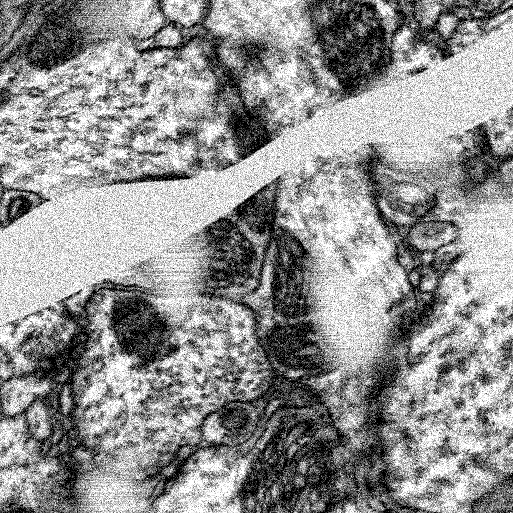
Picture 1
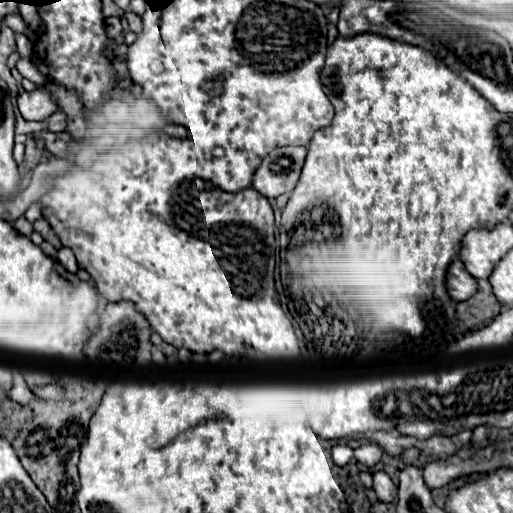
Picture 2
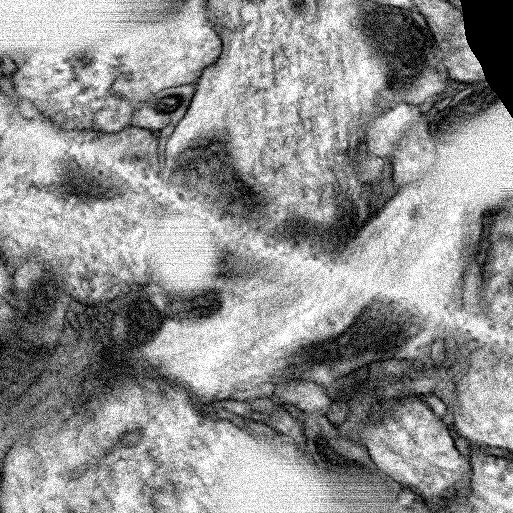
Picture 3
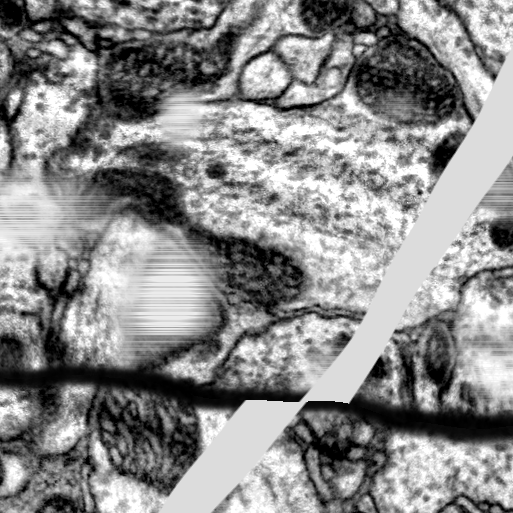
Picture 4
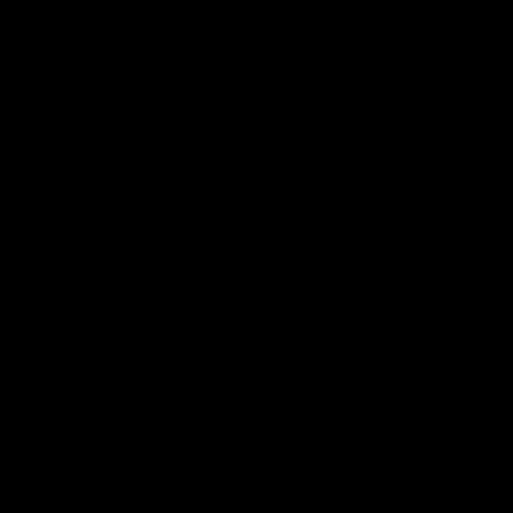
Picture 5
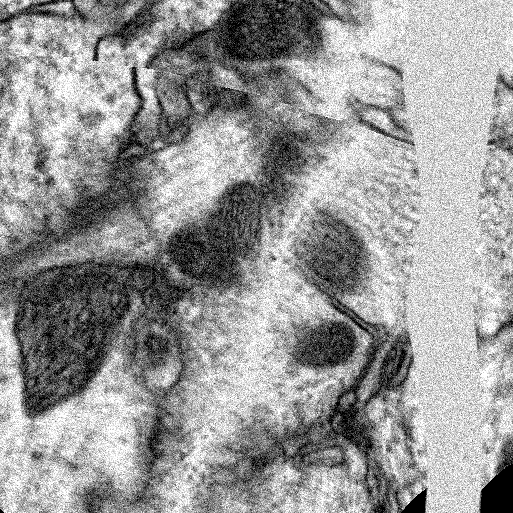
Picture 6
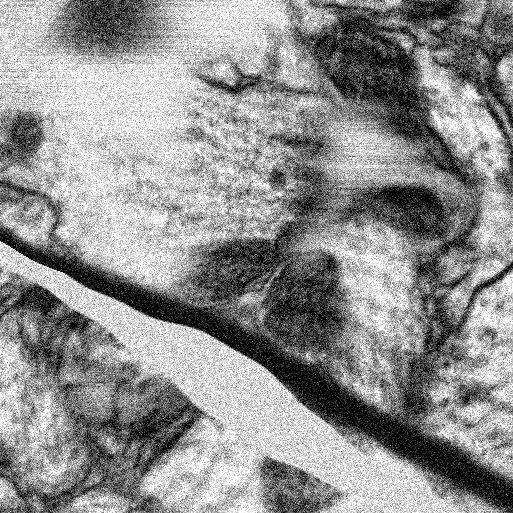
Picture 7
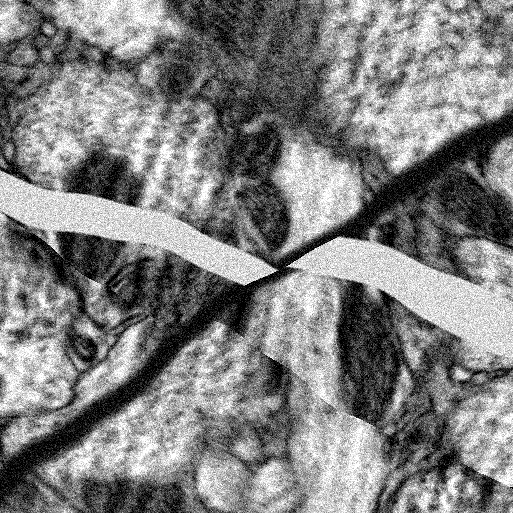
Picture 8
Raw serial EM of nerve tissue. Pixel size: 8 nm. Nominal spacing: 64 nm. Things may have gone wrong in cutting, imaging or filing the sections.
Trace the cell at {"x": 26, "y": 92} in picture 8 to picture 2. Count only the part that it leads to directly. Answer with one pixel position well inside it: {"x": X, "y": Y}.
{"x": 87, "y": 152}

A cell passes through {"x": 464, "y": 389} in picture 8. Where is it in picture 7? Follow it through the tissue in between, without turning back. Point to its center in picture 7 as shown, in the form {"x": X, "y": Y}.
{"x": 497, "y": 32}

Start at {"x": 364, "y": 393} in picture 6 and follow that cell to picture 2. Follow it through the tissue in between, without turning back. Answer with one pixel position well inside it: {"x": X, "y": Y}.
{"x": 281, "y": 169}

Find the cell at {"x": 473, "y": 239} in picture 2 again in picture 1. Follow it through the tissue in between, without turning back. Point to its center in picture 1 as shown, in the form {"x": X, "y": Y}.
{"x": 140, "y": 11}

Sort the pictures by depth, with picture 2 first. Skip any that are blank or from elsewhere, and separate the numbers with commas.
2, 3, 8, 1, 6, 7, 4

